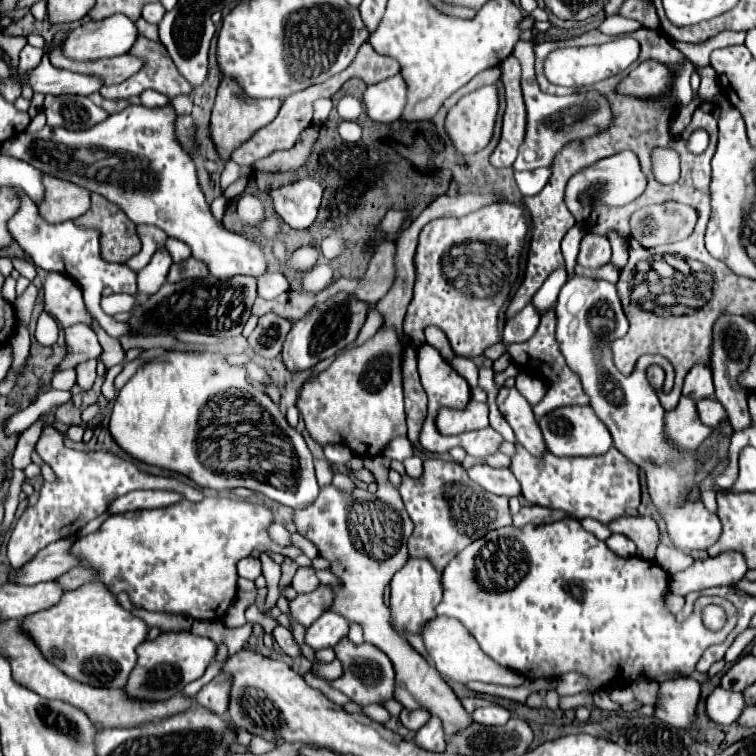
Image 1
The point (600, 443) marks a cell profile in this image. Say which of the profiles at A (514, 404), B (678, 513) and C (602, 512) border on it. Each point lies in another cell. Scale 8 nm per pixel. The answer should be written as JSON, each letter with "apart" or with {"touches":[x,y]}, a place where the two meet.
{"A":{"touches":[542,435]},"B":{"touches":[603,422]},"C":{"touches":[578,456]}}

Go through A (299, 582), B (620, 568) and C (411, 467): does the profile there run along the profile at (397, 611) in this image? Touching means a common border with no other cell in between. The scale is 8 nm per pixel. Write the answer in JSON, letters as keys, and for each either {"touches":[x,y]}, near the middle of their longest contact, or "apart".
{"A":"apart","B":{"touches":[442,595]},"C":"apart"}

